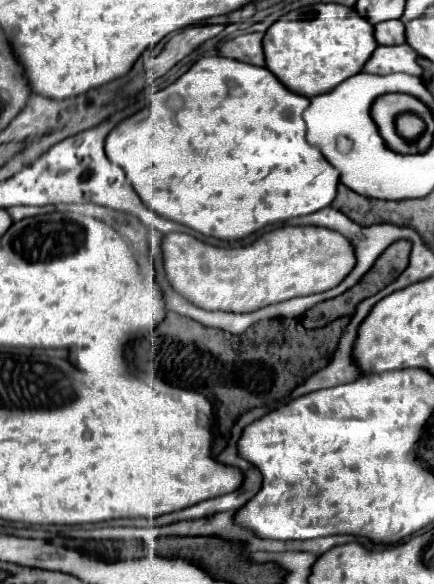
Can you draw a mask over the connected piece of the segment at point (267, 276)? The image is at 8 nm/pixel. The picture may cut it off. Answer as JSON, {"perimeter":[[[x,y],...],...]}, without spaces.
{"perimeter":[[[282,226],[242,248],[216,248],[190,234],[166,234],[160,244],[168,284],[204,310],[254,312],[296,296],[338,286],[354,268],[352,244],[334,230],[318,226]]]}

